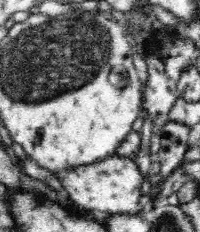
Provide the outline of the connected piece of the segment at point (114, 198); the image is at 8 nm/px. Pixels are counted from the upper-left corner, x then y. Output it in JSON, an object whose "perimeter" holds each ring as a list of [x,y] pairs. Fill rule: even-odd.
{"perimeter":[[[118,155],[108,157],[104,161],[66,171],[58,179],[74,203],[100,216],[134,215],[148,208],[147,196],[142,193],[144,175],[134,158]]]}

